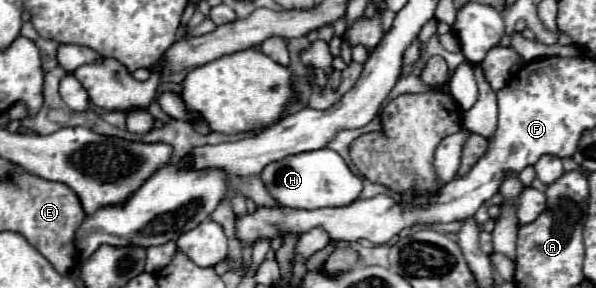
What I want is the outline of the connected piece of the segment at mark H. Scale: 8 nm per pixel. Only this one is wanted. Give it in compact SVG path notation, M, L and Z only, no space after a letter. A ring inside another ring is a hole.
M323 147L317 151L297 153L285 157L281 161L269 163L261 179L267 185L267 191L275 197L279 205L293 207L293 209L321 209L321 207L345 207L359 199L363 191L363 181L345 165L345 161L333 153L331 149Z

